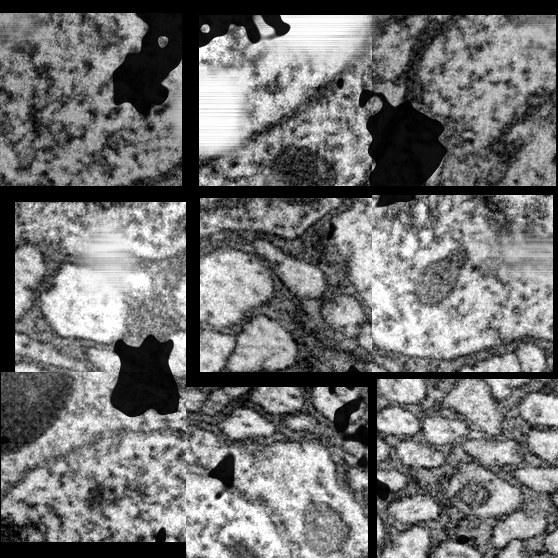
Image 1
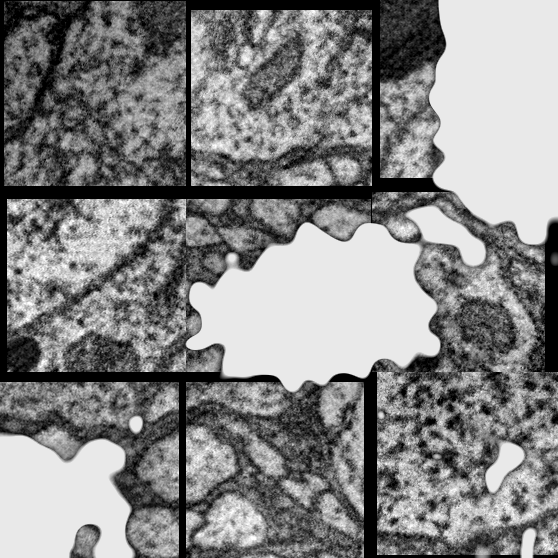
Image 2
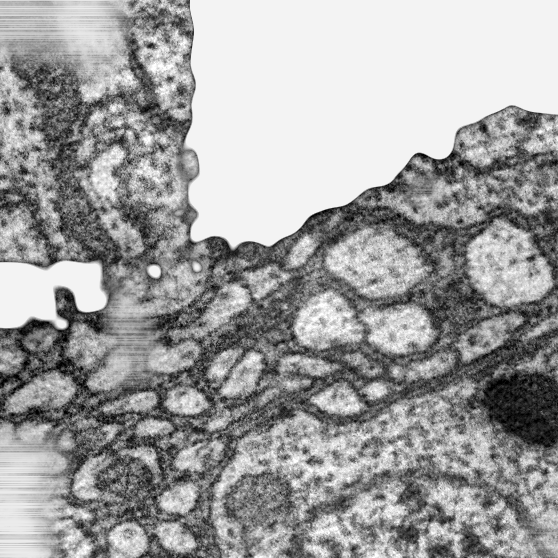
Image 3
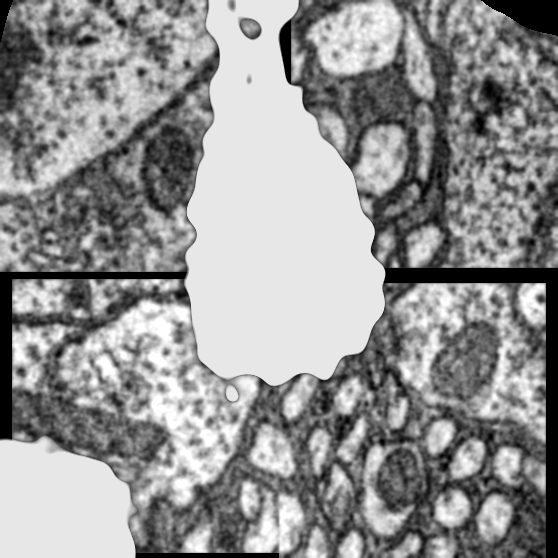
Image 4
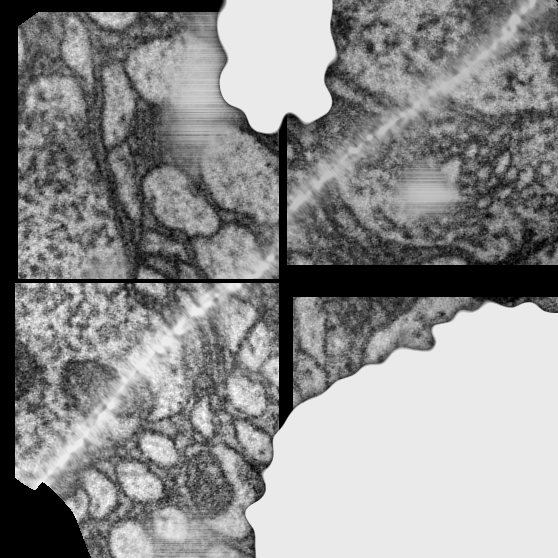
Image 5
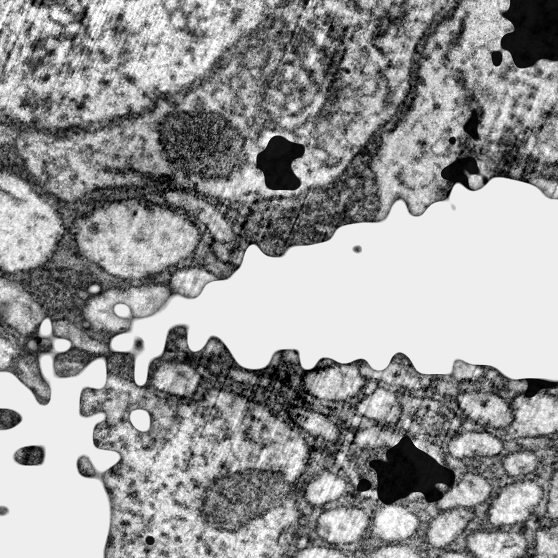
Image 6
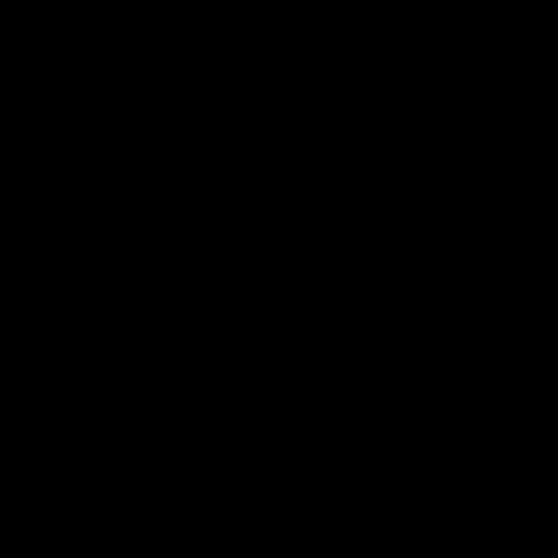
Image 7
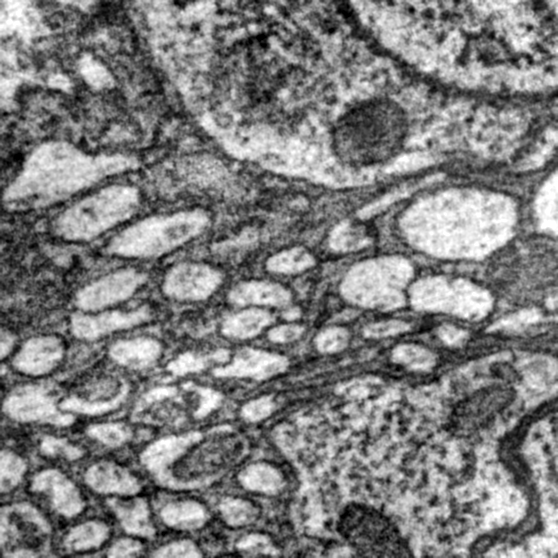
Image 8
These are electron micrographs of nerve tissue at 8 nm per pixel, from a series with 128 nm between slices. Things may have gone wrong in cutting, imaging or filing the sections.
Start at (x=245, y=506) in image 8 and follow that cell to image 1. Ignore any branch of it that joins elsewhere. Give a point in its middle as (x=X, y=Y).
(x=410, y=549)

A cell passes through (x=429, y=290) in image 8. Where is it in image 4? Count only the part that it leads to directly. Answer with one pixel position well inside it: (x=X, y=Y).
(x=382, y=157)

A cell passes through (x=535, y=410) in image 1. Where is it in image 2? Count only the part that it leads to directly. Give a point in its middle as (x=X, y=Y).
(x=341, y=224)

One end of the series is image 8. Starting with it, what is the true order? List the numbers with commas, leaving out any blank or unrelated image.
8, 6, 5, 4, 3, 2, 1

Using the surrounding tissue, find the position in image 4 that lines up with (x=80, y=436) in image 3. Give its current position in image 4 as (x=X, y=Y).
(x=338, y=525)

